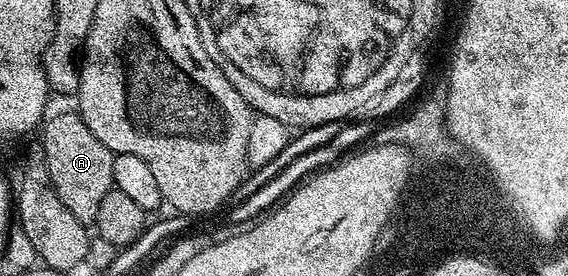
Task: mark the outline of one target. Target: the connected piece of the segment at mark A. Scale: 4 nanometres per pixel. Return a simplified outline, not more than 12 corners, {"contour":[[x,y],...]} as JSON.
{"contour":[[76,111],[44,121],[55,194],[92,225],[114,189],[114,153]]}

